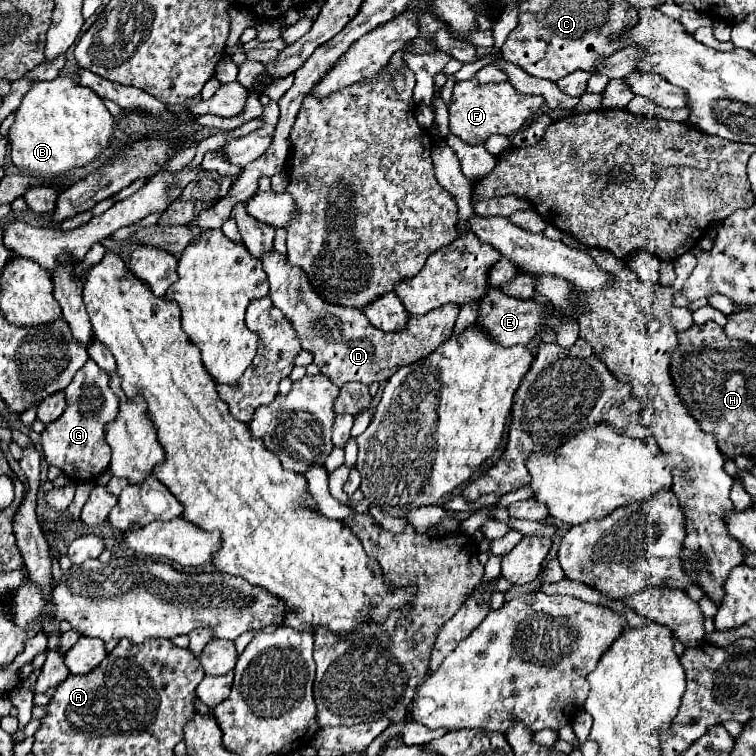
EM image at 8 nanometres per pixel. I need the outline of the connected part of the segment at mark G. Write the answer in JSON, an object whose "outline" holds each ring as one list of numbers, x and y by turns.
{"outline":[[87,359,87,363,75,373,73,381,65,389,67,409,59,419,45,425,41,433,41,447,45,461,59,467,69,479,77,481,95,481,111,461,111,449,105,443,105,425,115,421,119,413,119,401,109,387,109,375]]}

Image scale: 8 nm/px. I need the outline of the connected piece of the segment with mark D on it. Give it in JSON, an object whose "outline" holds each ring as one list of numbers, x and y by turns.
{"outline":[[265,251,261,261,269,277,269,297,273,305,281,309,281,313,291,321,301,341,301,349,313,355,315,363,321,367,321,373,329,377,337,387,343,387,347,381,361,381,365,385,373,381,387,381,389,375,397,371,397,367,415,363,431,355,439,345,443,345,451,337,453,325,459,315,459,309,455,305,449,305,429,311,421,317,409,317,401,333,385,333,373,327,361,311,337,303,327,303,313,289,311,279,305,275,305,271,291,265,289,259,279,251]]}

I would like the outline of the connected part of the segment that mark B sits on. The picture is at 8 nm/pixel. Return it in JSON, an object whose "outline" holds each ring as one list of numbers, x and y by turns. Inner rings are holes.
{"outline":[[65,77,37,81,21,101,15,123,9,129,11,159,23,171,47,175,65,173,95,161,111,147,113,133,115,119,93,89,75,85,75,81]]}

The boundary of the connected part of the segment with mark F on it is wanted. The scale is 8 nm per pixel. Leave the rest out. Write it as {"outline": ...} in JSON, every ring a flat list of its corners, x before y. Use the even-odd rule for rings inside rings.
{"outline":[[475,79,457,81,453,87,453,103,449,107,449,129,465,143,485,143,489,135,515,135,541,109,545,99,541,95,523,95,515,91,509,81,479,85]]}

